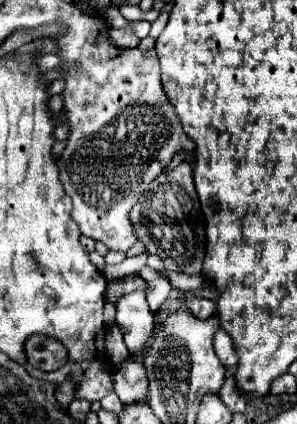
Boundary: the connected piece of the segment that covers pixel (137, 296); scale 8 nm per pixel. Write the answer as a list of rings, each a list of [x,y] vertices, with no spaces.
[[[133,291],[117,301],[115,323],[123,333],[123,341],[131,353],[143,351],[147,339],[155,331],[155,317],[147,305],[145,291]]]

